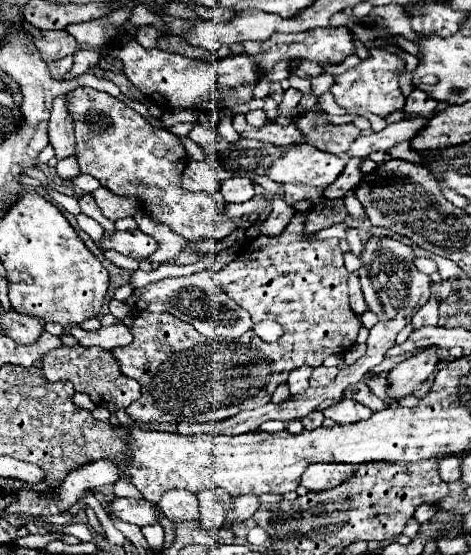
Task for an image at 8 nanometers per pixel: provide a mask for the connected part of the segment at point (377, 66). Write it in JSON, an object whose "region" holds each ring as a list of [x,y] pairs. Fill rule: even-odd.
{"region":[[[367,44],[367,48],[371,50],[371,58],[363,60],[357,68],[347,70],[339,78],[335,78],[335,84],[331,86],[331,94],[335,96],[335,102],[347,110],[347,114],[373,112],[379,116],[387,116],[405,106],[405,98],[397,82],[397,72],[403,70],[405,62],[391,52],[373,48],[373,44]]]}

